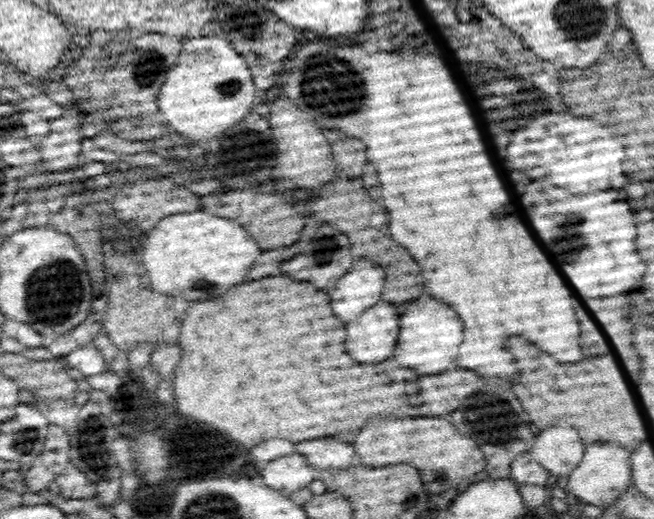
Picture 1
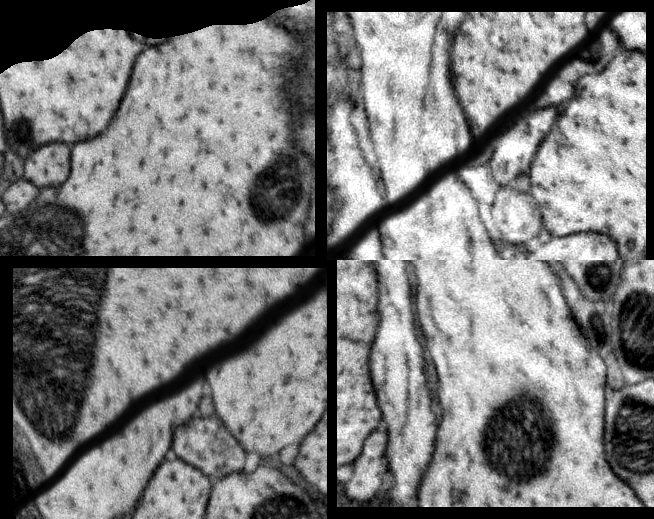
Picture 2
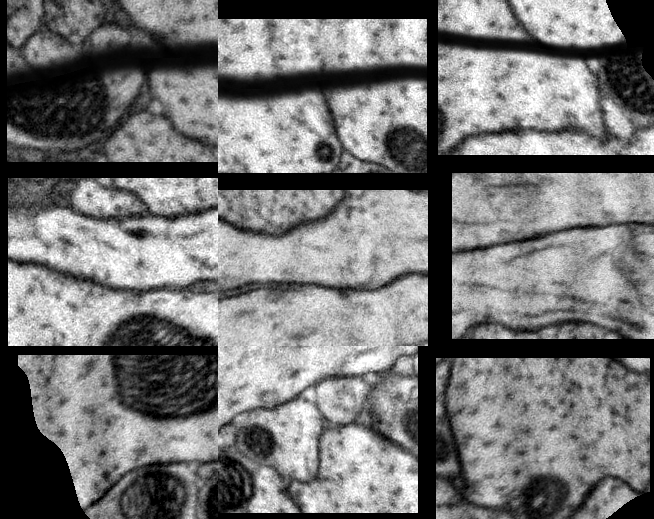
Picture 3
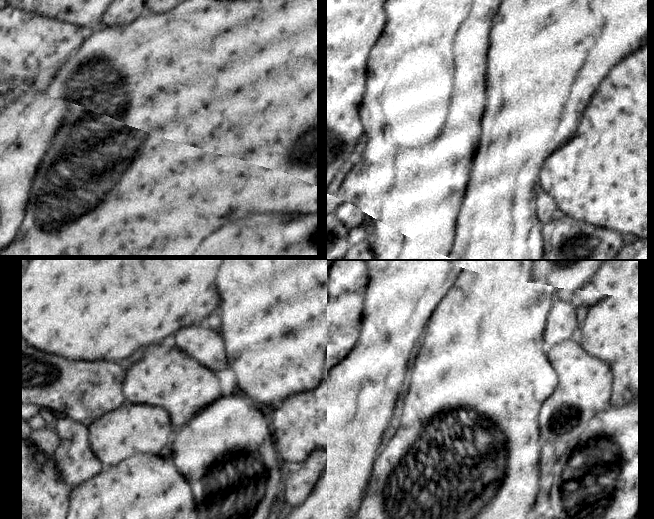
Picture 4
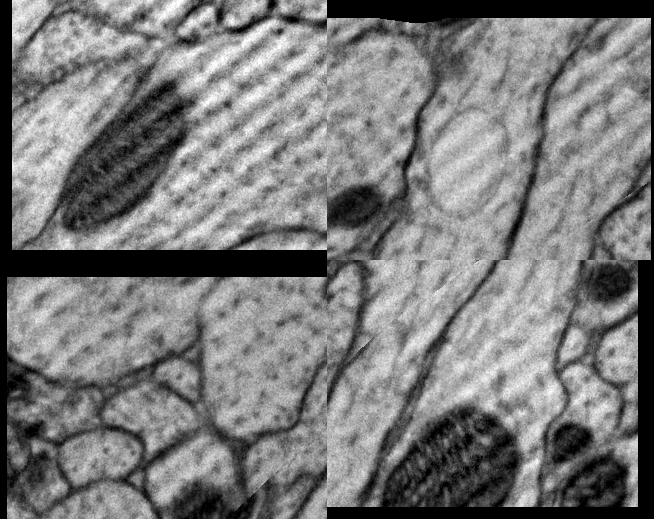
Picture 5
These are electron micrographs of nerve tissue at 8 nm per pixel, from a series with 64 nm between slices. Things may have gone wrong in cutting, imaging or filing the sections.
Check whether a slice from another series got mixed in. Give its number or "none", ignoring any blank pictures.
1

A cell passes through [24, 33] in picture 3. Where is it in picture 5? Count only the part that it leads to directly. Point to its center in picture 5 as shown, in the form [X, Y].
[40, 486]

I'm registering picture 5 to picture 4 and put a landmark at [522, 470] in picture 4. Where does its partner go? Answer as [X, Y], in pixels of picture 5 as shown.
[525, 484]

